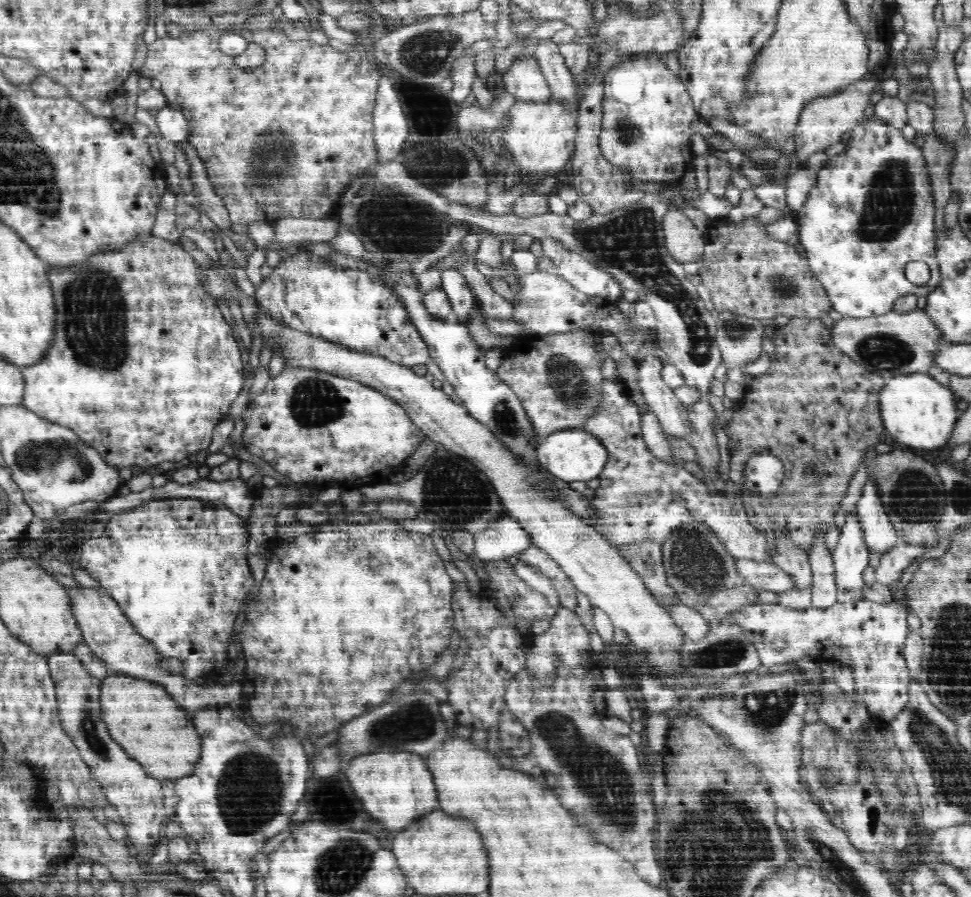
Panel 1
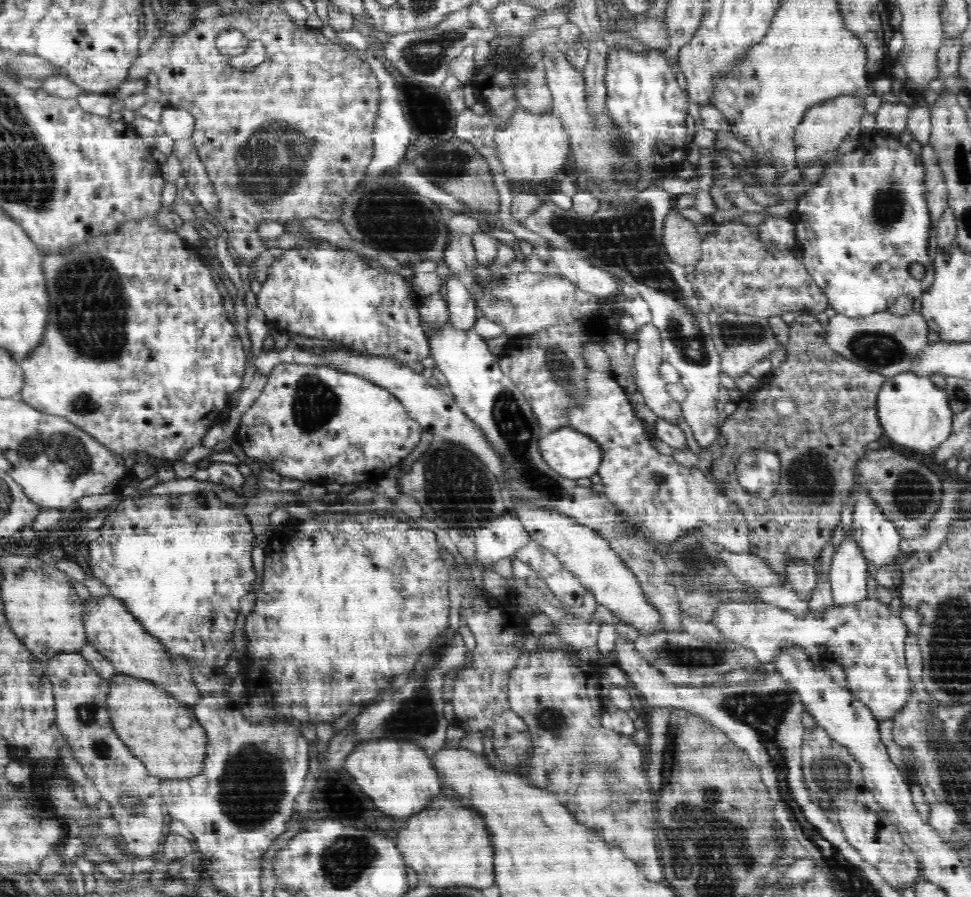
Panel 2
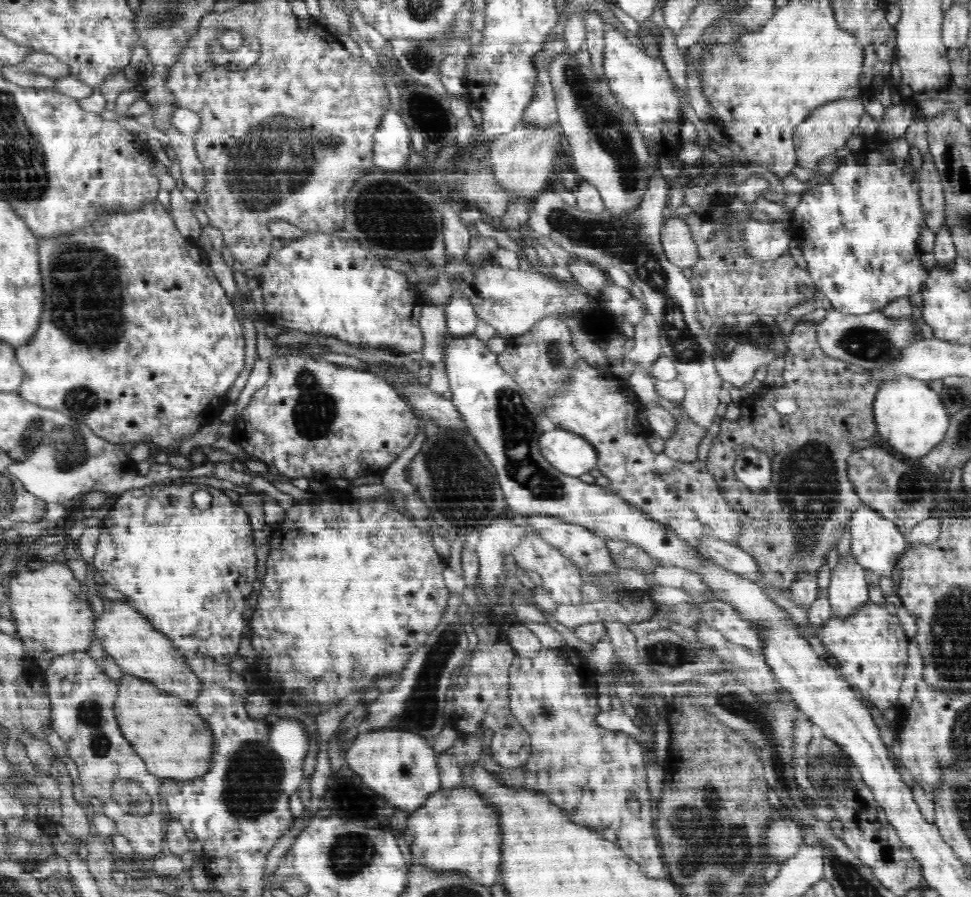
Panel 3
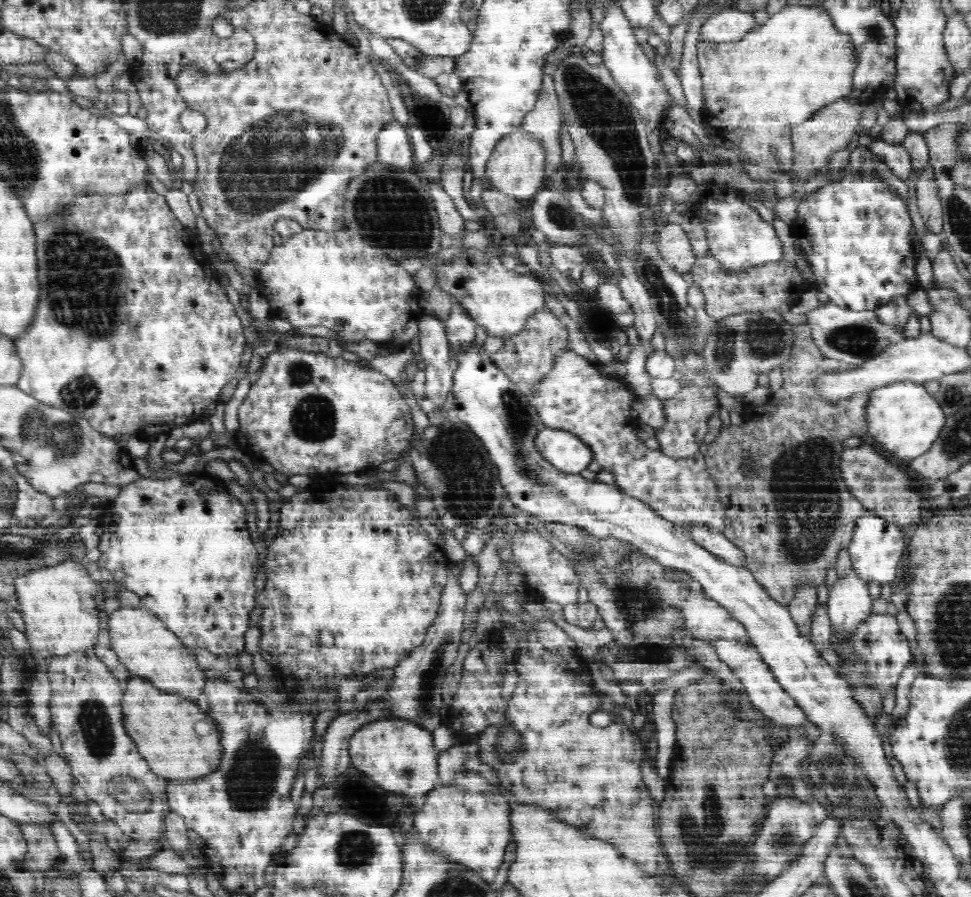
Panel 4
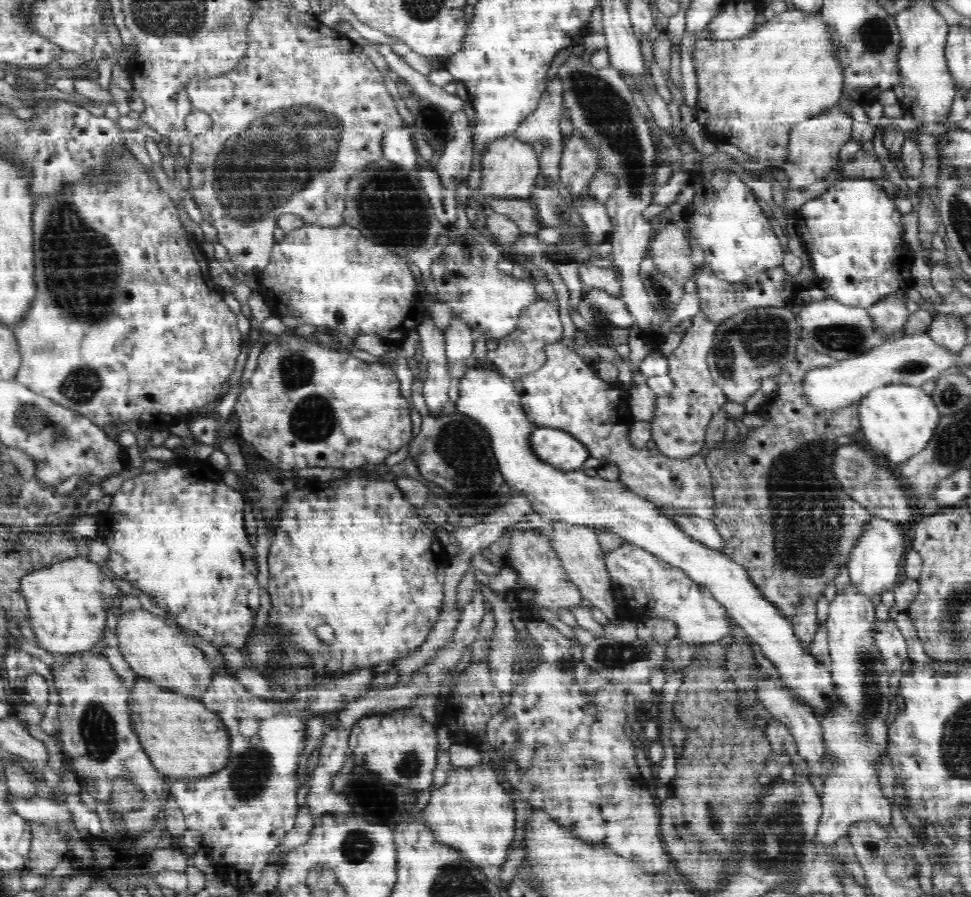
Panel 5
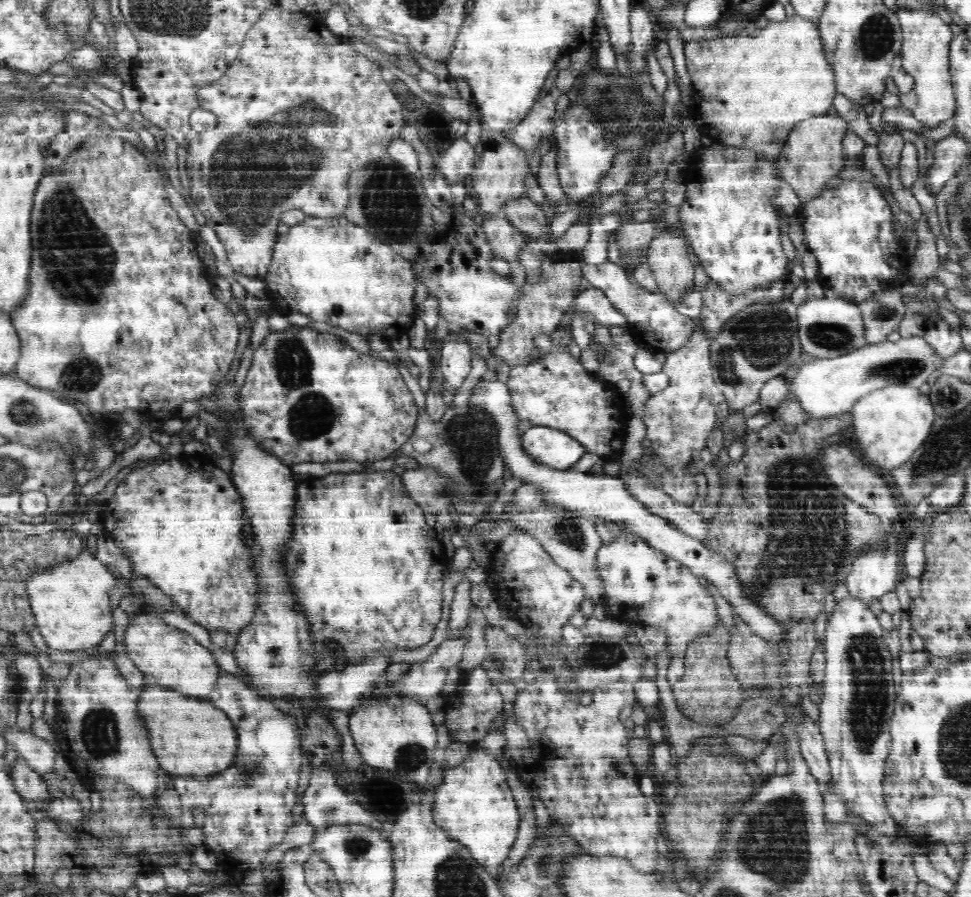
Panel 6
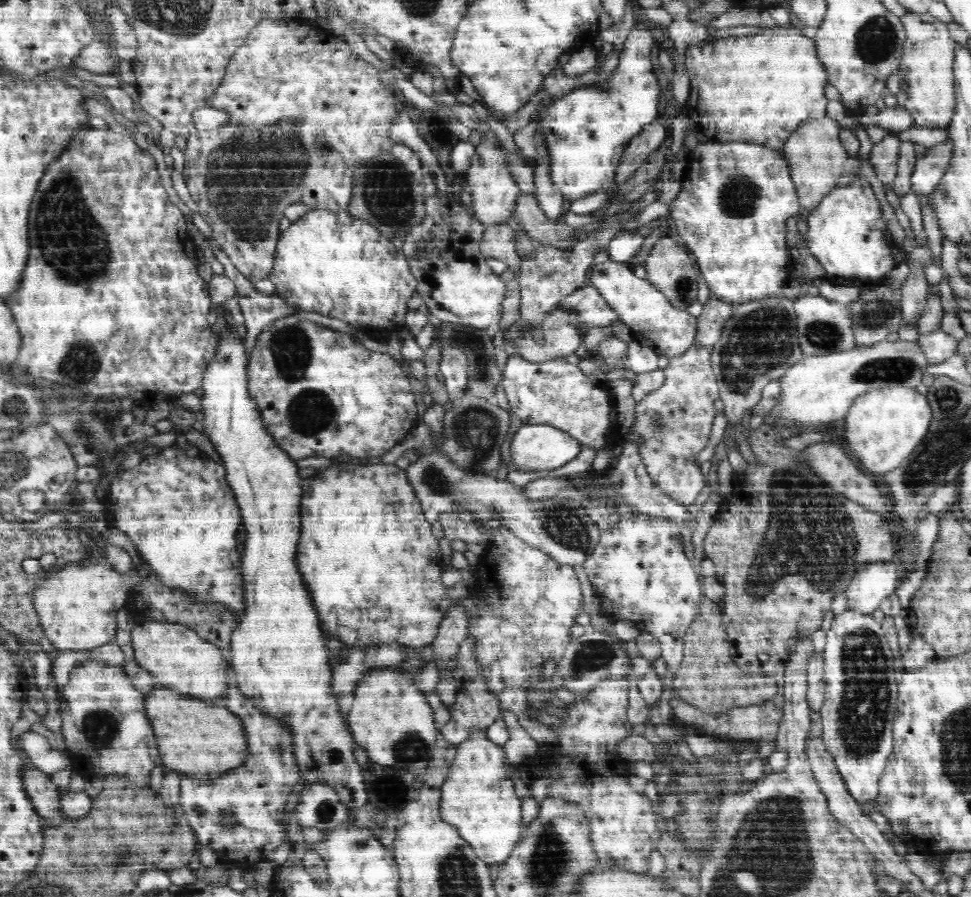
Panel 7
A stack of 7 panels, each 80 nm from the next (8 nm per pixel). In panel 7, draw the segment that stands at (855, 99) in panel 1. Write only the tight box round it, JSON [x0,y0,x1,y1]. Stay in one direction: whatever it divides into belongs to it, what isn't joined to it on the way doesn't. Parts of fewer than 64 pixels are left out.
[783,117,906,250]

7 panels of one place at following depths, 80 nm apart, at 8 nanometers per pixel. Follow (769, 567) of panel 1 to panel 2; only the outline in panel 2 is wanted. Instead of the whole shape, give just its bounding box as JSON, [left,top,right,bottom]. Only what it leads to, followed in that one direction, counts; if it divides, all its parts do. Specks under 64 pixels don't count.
[717,546,781,588]

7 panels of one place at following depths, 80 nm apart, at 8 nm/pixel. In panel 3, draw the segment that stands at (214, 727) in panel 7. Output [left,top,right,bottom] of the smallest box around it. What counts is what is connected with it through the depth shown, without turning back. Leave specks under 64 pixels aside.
[115,675,212,782]

